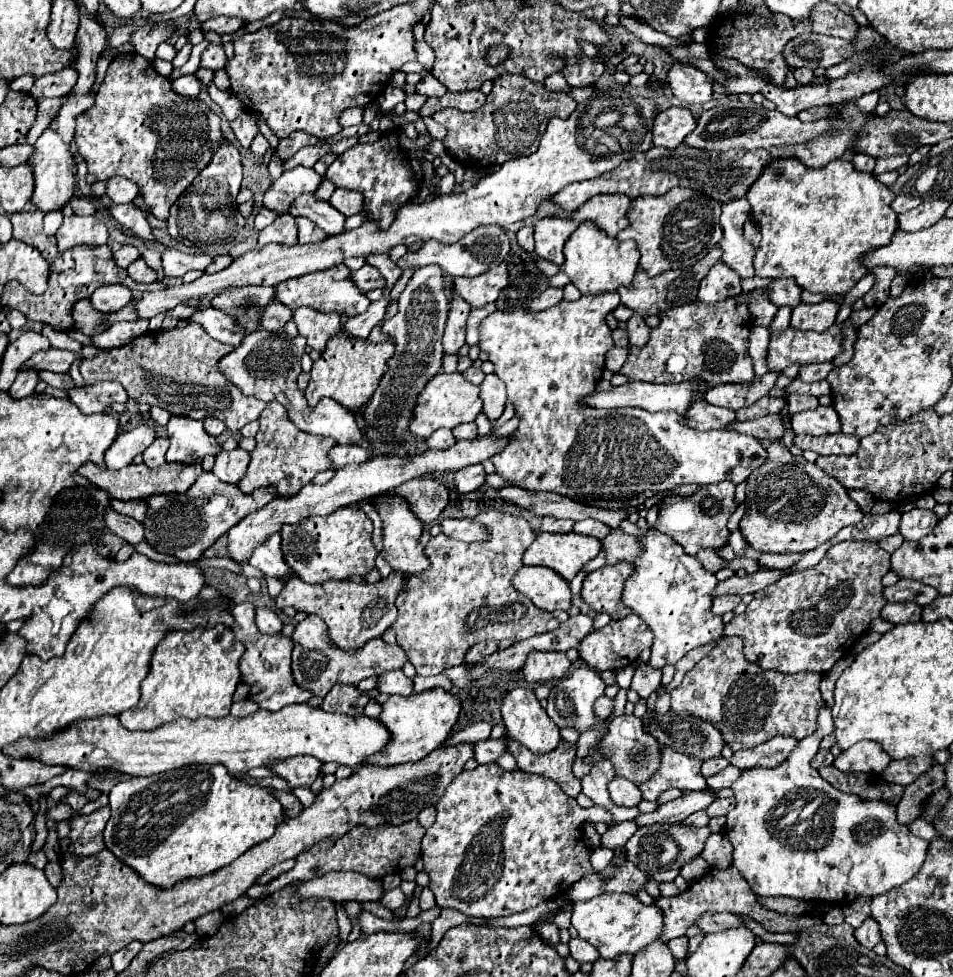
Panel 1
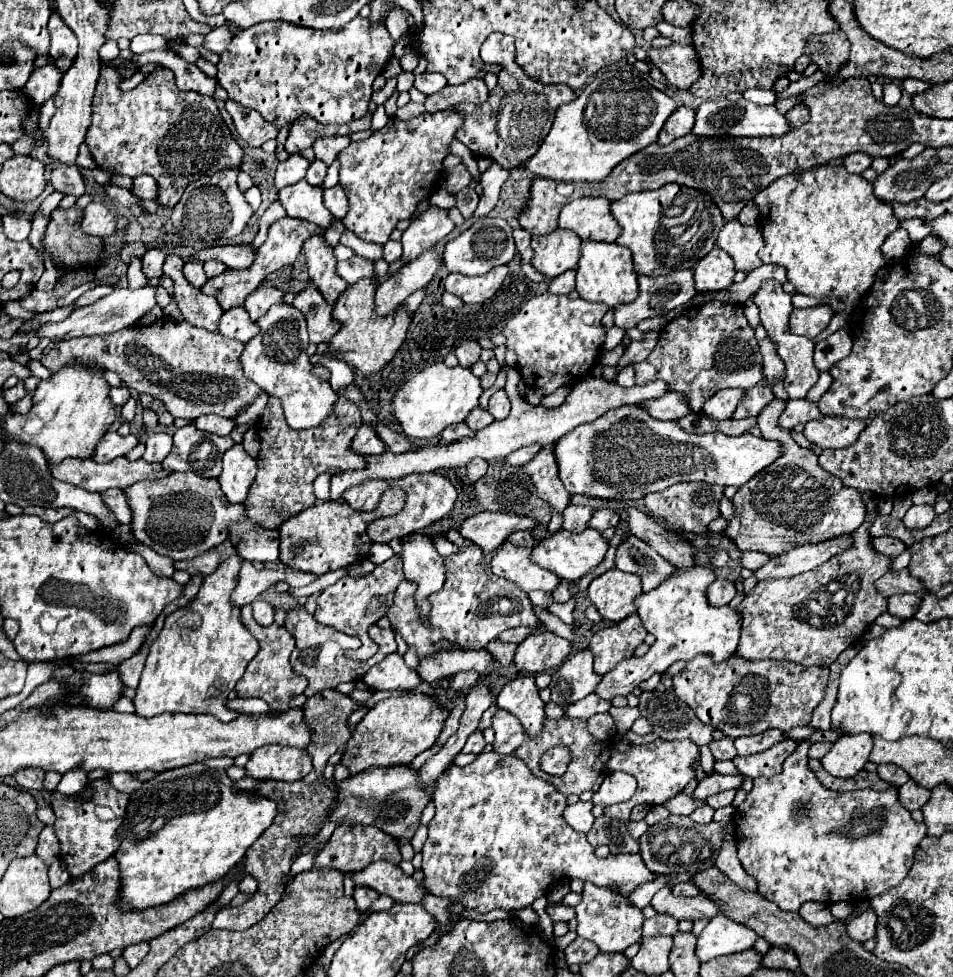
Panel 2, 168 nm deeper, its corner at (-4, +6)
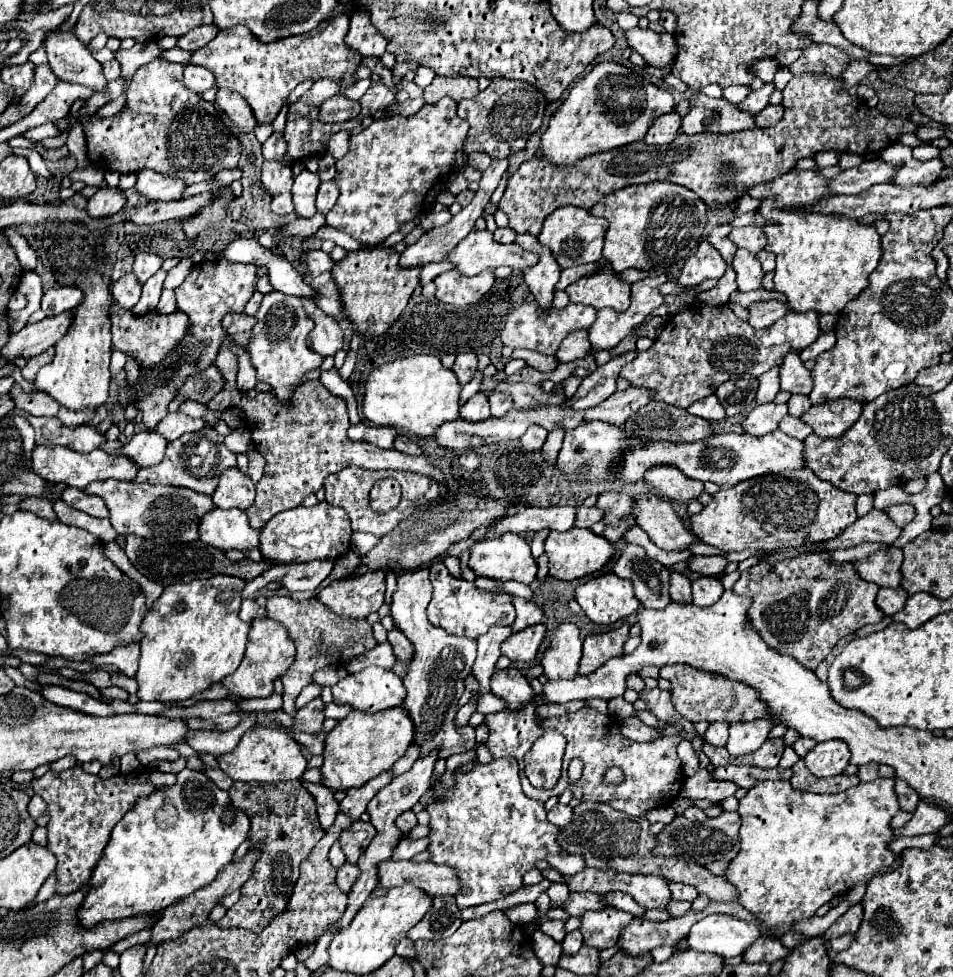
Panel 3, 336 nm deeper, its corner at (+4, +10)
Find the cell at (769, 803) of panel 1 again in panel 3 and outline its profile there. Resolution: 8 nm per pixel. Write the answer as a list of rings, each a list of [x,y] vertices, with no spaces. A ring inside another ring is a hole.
[[[874,779],[836,795],[800,793],[792,789],[790,781],[760,781],[744,799],[740,799],[740,853],[730,861],[724,877],[736,887],[738,903],[756,915],[762,925],[768,927],[770,935],[776,935],[784,947],[794,949],[804,937],[802,933],[790,929],[796,921],[814,917],[820,905],[846,893],[866,877],[884,873],[886,867],[894,863],[888,843],[894,839],[890,819],[898,813],[898,809],[894,779]]]

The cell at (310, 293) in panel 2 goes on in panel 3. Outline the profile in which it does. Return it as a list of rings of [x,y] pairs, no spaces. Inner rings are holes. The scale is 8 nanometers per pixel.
[[[304,299],[304,307],[306,307],[306,313],[316,323],[316,327],[308,335],[308,347],[312,347],[312,351],[316,351],[322,357],[336,355],[336,351],[340,351],[344,343],[344,335],[338,321],[326,315],[316,303],[310,303]]]

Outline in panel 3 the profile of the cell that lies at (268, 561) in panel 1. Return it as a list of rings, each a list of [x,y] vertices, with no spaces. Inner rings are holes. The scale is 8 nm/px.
[[[212,509],[200,519],[200,541],[222,551],[258,547],[258,531],[248,525],[248,517],[240,509]]]

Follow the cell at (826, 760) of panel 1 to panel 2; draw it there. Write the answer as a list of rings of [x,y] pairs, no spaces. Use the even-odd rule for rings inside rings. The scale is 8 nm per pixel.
[[[826,741],[814,743],[814,745],[810,747],[810,751],[808,751],[808,757],[810,757],[810,759],[822,759],[830,749],[832,749],[832,743],[826,743]]]

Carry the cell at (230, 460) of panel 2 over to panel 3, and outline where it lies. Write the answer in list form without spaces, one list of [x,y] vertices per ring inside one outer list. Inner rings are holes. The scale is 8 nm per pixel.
[[[238,467],[224,471],[212,501],[220,509],[242,509],[246,511],[254,503],[254,483]]]

